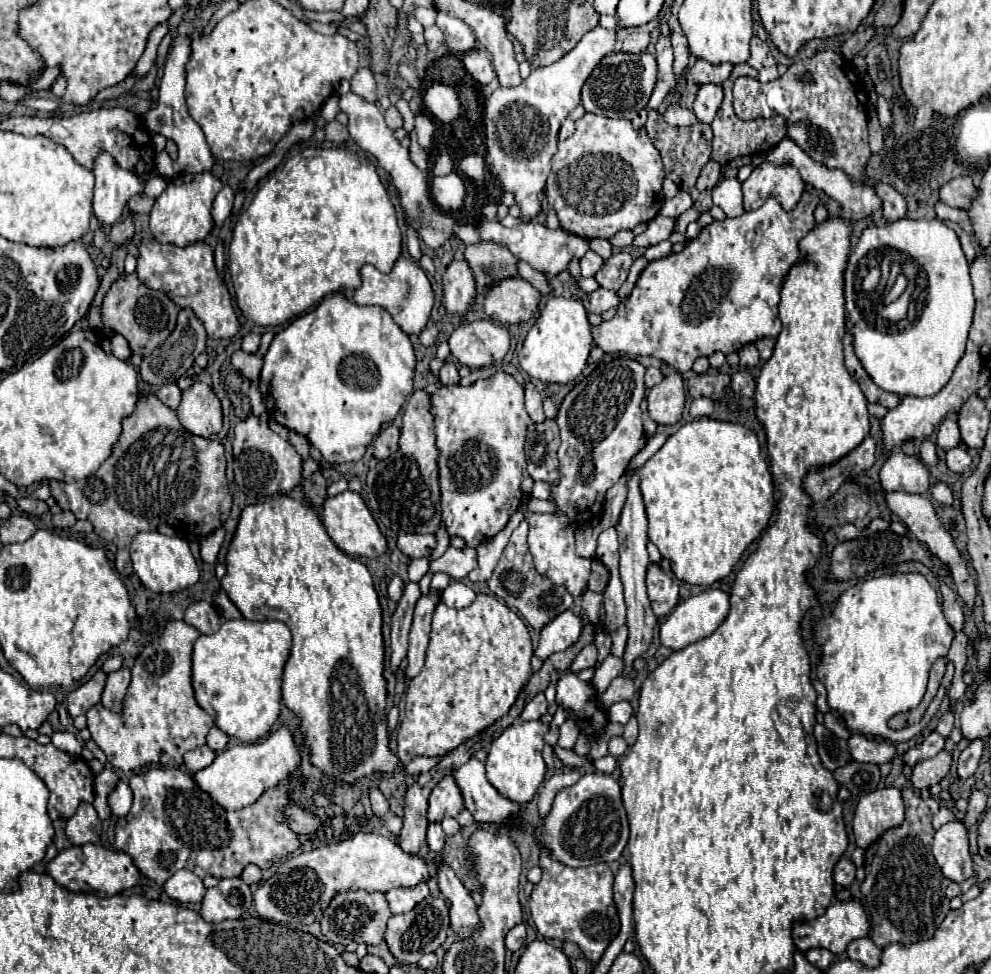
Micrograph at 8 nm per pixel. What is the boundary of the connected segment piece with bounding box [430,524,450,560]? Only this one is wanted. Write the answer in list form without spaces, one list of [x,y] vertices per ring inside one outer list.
[[[444,524],[438,528],[438,532],[436,532],[436,540],[438,540],[438,546],[436,546],[436,550],[432,552],[432,560],[434,558],[440,558],[444,552],[446,552],[446,548],[450,546],[450,534],[446,532],[446,528],[444,528]]]

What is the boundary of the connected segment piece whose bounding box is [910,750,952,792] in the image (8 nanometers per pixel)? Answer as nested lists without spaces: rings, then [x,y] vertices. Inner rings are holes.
[[[940,750],[934,758],[922,760],[918,766],[914,766],[912,776],[910,776],[910,782],[918,790],[926,792],[930,786],[938,784],[948,774],[950,766],[952,766],[952,752]]]

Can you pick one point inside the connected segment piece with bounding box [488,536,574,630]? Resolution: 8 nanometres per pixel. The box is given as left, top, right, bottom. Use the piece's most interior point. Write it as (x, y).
(515, 580)

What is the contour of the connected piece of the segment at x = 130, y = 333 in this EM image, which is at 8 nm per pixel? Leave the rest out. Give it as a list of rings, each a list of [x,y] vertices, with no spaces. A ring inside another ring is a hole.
[[[122,272],[106,292],[102,304],[102,322],[108,328],[122,334],[130,342],[132,352],[142,356],[154,352],[168,338],[168,334],[176,326],[176,314],[178,314],[178,306],[164,292],[152,290],[146,284],[142,284],[136,272],[132,274]]]

